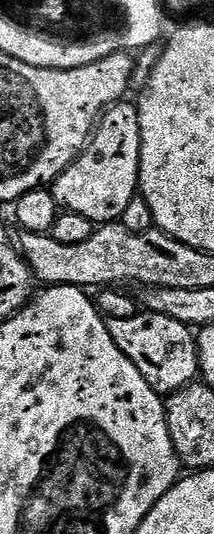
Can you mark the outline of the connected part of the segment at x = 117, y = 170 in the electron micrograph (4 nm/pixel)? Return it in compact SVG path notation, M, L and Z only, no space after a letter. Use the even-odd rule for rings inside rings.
M122 100L109 107L103 118L103 125L94 133L86 151L57 178L55 193L70 211L83 214L95 224L116 222L124 219L127 208L138 197L140 184L141 130L138 107L129 100Z

